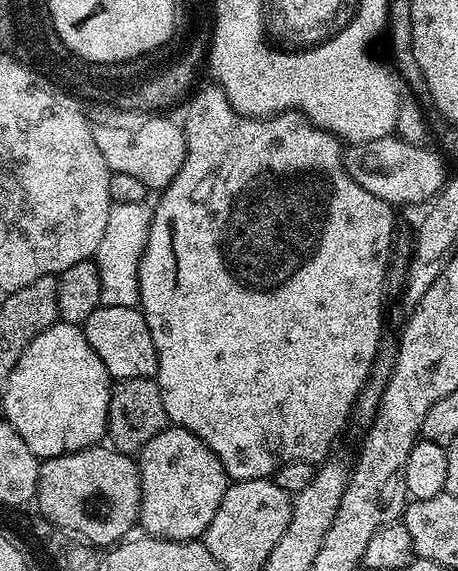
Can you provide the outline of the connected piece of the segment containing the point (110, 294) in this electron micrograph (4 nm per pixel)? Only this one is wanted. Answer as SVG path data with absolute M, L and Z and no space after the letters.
M147 202L126 205L117 203L110 209L110 221L106 221L106 233L102 233L102 245L94 256L96 272L100 275L100 302L110 305L137 306L140 302L140 258L150 233L152 207Z

